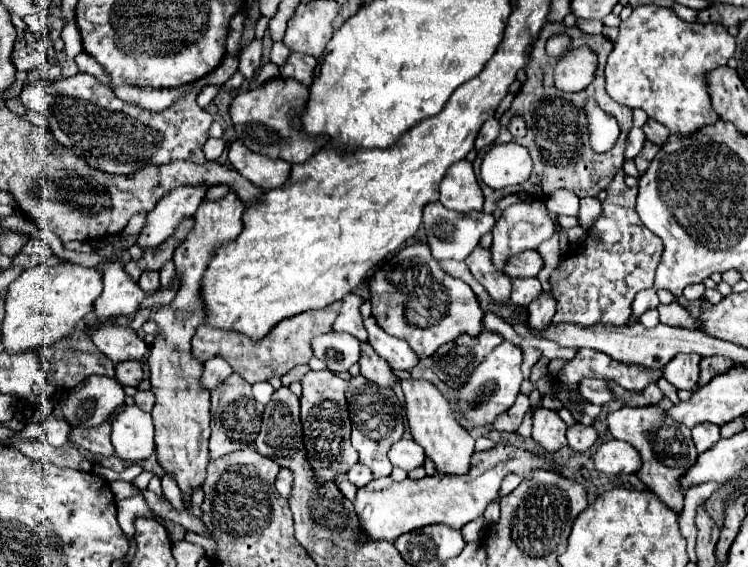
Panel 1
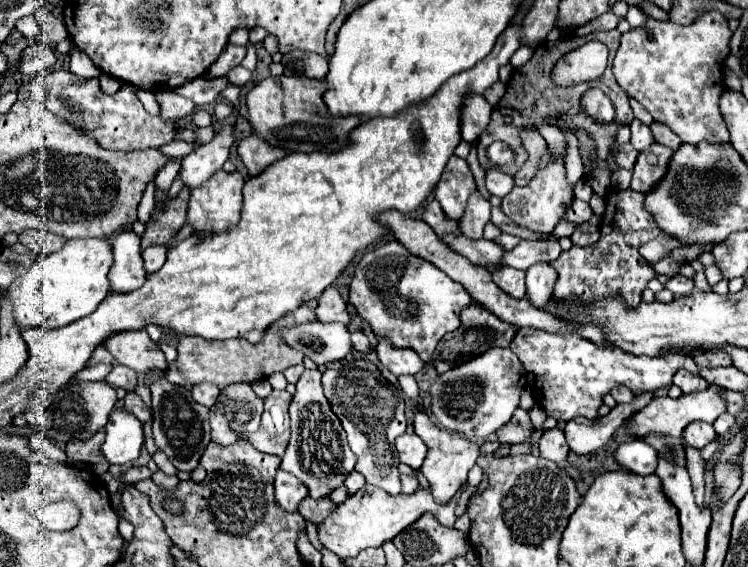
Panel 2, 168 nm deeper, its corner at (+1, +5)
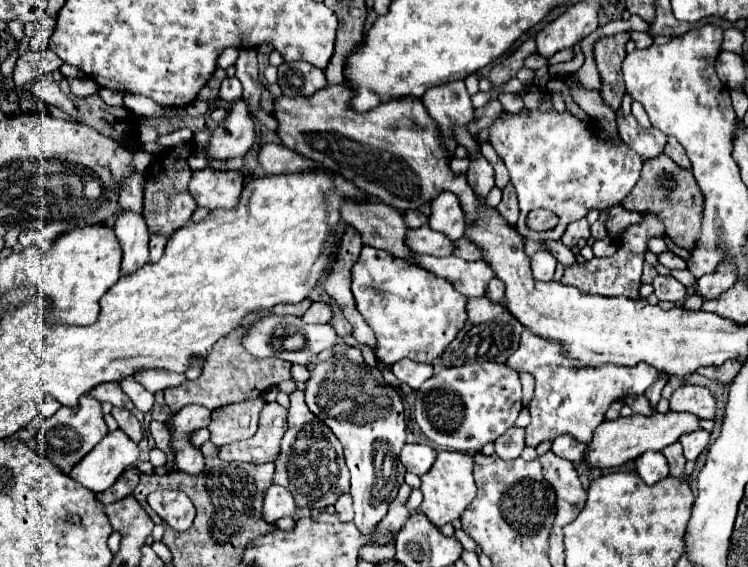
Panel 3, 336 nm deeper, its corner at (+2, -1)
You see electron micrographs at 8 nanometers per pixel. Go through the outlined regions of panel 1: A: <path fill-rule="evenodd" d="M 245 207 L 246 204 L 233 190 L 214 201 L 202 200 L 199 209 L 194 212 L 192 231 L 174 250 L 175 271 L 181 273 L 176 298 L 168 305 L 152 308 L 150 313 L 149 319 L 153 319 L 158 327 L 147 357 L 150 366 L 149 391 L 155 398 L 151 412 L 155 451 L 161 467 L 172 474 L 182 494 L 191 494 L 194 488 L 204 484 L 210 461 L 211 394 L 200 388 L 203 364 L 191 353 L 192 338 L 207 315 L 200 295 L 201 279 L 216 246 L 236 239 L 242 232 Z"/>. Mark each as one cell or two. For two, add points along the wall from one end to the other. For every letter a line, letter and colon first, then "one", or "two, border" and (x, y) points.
A: one

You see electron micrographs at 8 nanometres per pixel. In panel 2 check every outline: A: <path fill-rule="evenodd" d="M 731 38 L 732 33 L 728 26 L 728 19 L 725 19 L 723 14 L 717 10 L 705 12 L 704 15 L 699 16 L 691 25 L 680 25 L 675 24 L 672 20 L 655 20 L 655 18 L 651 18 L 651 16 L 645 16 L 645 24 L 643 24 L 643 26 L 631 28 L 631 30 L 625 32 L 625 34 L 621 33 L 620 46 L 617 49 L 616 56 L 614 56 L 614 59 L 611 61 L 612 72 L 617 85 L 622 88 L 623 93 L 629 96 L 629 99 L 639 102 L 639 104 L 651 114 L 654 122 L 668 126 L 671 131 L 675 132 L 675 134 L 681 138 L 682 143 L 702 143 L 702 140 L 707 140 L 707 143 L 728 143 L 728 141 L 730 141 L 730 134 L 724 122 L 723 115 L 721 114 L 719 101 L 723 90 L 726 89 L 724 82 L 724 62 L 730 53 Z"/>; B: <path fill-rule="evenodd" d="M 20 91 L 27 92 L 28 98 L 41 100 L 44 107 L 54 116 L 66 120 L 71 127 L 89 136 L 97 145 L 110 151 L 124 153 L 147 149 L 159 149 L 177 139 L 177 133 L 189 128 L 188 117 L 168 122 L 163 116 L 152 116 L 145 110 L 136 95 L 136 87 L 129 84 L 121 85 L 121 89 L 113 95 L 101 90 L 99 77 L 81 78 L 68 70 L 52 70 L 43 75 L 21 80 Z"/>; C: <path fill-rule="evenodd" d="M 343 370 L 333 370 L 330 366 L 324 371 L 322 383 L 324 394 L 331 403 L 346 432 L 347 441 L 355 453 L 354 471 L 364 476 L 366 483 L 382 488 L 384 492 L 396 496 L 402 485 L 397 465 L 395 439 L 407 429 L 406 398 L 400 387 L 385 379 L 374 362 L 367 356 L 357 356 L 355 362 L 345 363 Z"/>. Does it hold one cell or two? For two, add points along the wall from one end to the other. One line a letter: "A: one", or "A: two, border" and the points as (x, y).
A: one
B: one
C: one

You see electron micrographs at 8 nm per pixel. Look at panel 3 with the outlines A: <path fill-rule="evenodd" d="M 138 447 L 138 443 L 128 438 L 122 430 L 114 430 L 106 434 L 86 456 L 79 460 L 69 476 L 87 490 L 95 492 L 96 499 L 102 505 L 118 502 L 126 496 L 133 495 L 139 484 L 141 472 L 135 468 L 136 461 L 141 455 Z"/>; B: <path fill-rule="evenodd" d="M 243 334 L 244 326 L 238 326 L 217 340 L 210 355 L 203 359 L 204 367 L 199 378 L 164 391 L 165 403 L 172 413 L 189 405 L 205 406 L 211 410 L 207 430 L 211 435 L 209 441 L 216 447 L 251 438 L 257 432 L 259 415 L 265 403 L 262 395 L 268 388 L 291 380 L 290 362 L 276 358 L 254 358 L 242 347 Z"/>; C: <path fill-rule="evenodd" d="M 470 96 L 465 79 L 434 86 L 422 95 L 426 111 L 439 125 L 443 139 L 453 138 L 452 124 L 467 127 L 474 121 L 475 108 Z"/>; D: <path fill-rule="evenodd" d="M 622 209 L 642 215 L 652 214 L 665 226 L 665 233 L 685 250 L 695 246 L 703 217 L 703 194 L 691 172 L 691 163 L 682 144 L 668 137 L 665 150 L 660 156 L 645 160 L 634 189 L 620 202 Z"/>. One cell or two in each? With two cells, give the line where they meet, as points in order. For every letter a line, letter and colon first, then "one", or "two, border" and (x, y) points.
A: two, border (134, 467), (129, 466), (107, 489), (95, 493)
B: two, border (261, 397), (222, 405), (211, 411)
C: one
D: two, border (662, 153), (675, 163), (690, 170)

